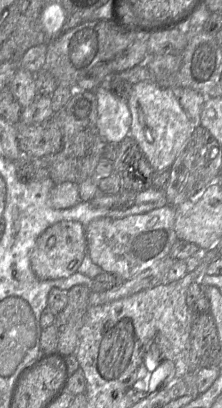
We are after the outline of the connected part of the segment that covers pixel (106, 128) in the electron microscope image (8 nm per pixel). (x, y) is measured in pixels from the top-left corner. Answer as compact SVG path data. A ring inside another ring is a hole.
M100 85L94 90L97 99L97 128L106 143L119 143L129 136L131 116L125 100L115 97Z

